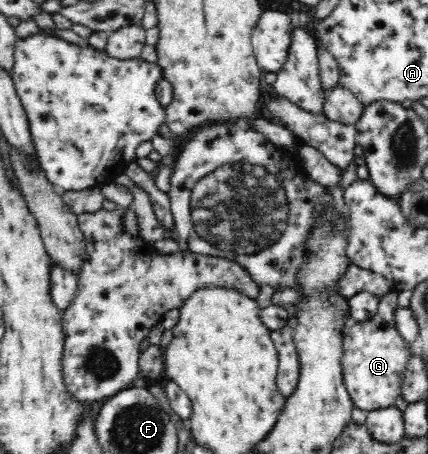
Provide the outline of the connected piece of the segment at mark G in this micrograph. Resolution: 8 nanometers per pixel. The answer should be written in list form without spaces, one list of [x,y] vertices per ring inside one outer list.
[[[396,292],[380,297],[378,312],[374,318],[352,322],[343,338],[343,380],[354,406],[362,410],[376,410],[392,406],[401,394],[404,372],[410,358],[410,345],[398,332],[395,310],[398,308]]]

